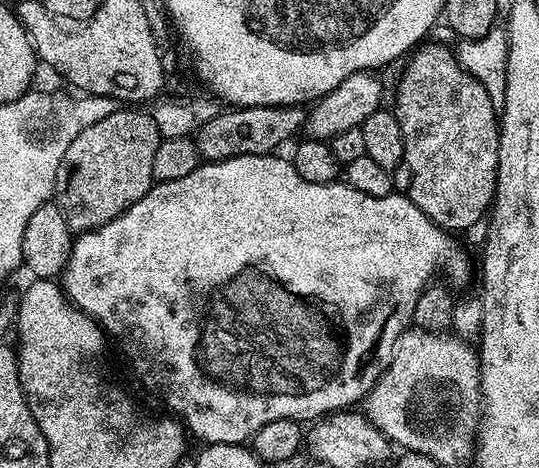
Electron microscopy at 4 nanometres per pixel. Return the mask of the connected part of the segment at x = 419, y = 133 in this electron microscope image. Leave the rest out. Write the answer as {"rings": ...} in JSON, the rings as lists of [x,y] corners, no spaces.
{"rings":[[[427,44],[411,53],[396,88],[394,111],[398,126],[402,126],[404,149],[402,162],[394,173],[394,184],[439,228],[460,234],[474,222],[485,219],[492,207],[500,149],[498,111],[491,105],[490,97],[478,78],[472,77],[460,65],[452,48],[450,50],[444,44]]]}

